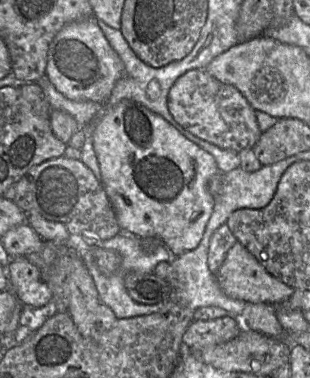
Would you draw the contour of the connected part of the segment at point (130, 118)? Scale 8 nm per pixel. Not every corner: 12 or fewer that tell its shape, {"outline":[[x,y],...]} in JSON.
{"outline":[[127,99],[91,123],[121,232],[194,250],[219,172]]}

